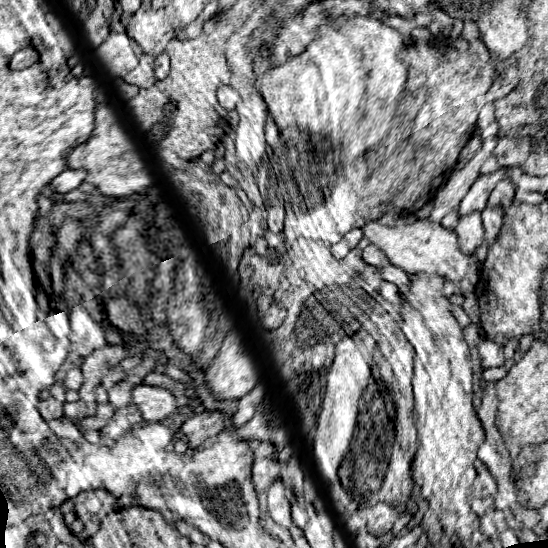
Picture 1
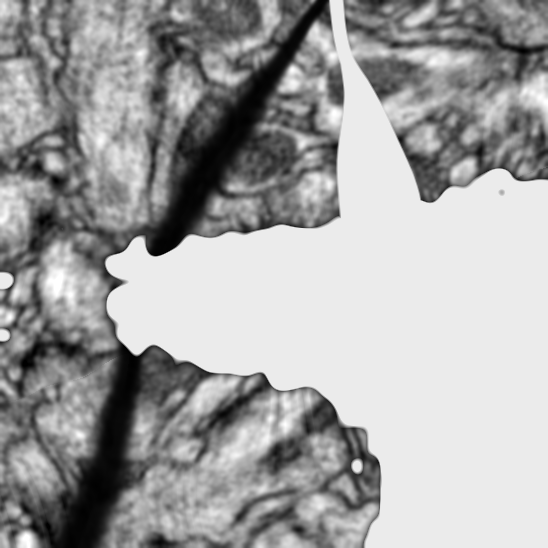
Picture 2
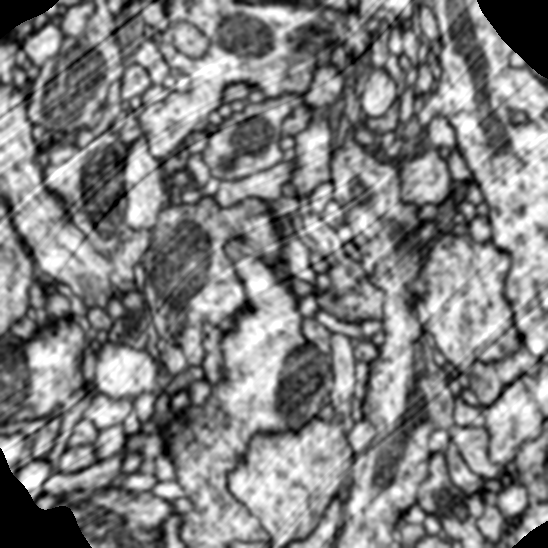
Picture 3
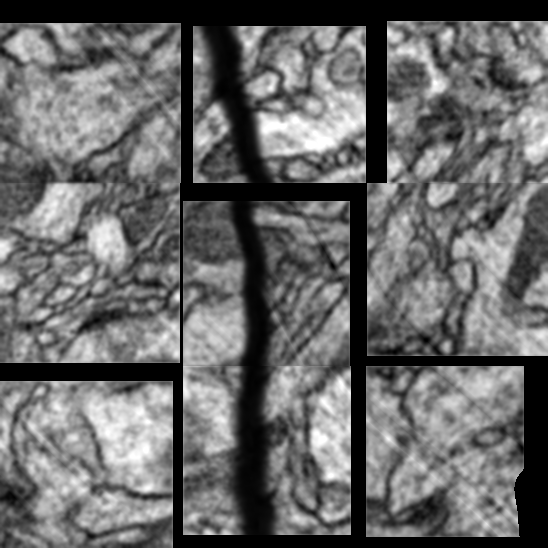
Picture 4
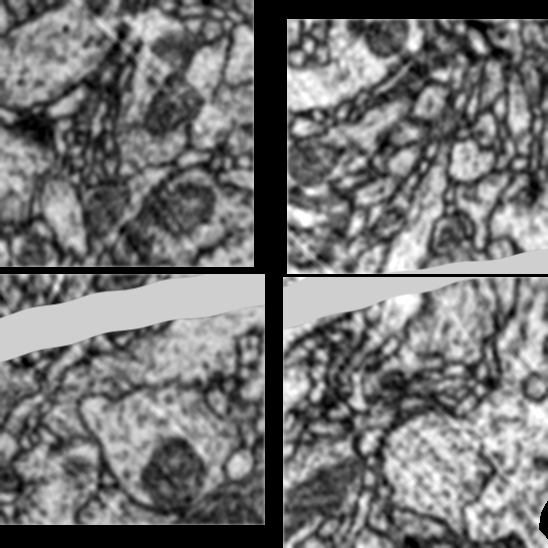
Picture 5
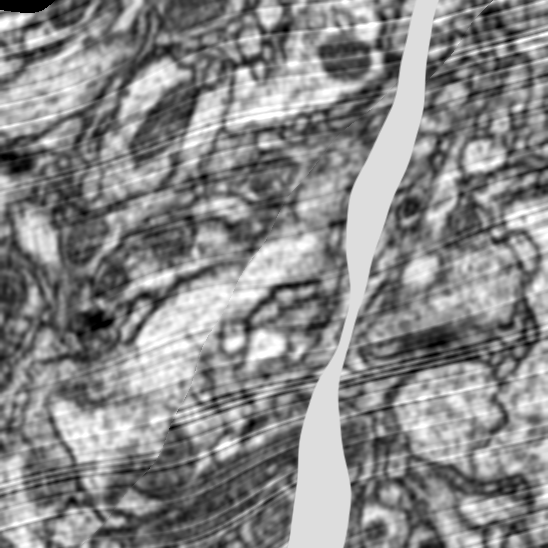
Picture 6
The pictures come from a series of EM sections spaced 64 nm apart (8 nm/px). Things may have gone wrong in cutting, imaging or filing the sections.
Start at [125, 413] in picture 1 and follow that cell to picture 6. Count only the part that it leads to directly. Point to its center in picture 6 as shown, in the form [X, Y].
[515, 78]

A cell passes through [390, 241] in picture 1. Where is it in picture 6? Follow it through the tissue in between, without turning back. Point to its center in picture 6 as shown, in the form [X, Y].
[36, 229]

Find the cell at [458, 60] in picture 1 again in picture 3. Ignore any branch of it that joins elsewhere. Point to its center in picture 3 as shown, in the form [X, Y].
[276, 379]

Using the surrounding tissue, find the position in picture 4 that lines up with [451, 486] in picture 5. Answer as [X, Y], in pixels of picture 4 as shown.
[374, 460]

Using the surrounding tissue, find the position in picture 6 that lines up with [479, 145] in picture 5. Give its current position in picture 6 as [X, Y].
[492, 143]

